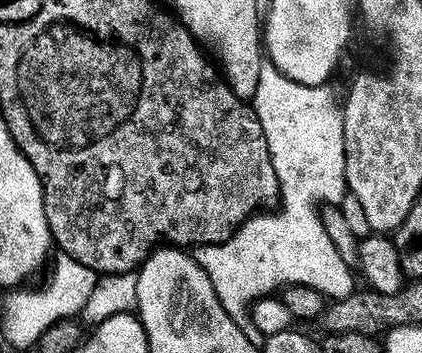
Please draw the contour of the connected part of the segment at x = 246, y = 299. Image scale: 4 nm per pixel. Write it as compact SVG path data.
M262 63L260 82L256 82L252 107L268 142L272 170L276 172L278 179L280 203L276 210L251 215L250 219L245 220L222 244L204 244L195 247L192 252L194 261L202 267L204 274L208 274L208 278L212 278L212 286L224 310L249 337L253 337L256 332L250 320L251 305L263 296L277 293L287 284L303 284L315 288L331 301L343 300L356 288L355 273L351 265L346 264L344 258L340 258L336 246L332 246L332 238L328 238L328 230L324 230L320 215L320 206L338 205L348 191L342 108L339 101L338 104L334 101L334 96L328 89L326 86L309 88L285 76L274 64Z

